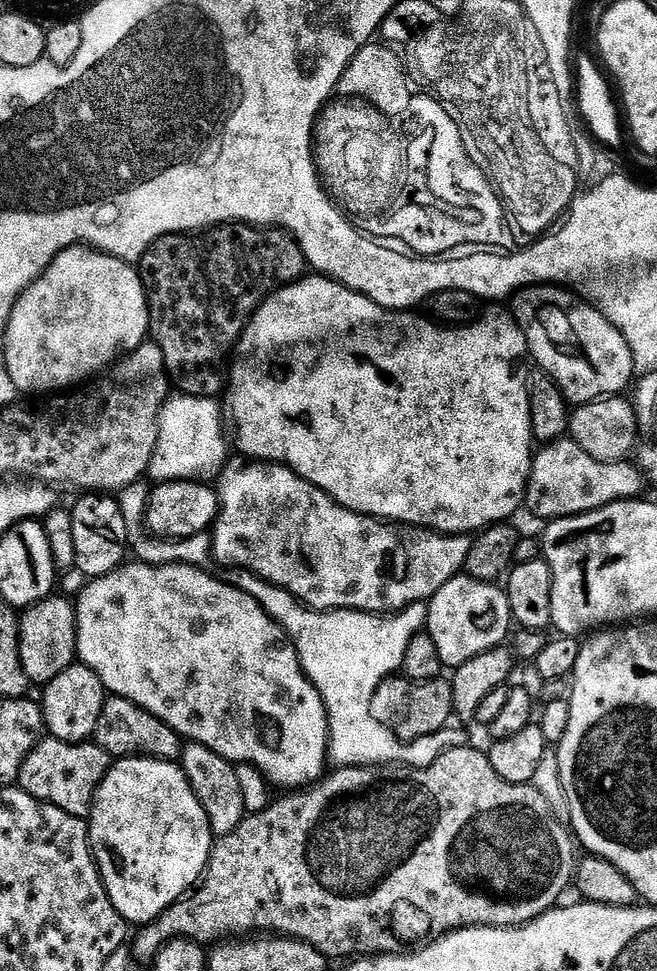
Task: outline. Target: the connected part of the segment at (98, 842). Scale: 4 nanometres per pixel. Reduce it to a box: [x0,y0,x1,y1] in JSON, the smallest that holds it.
[86,756,214,926]

